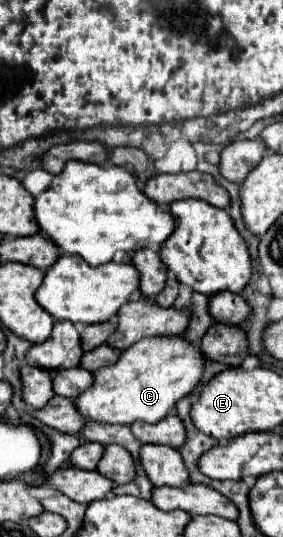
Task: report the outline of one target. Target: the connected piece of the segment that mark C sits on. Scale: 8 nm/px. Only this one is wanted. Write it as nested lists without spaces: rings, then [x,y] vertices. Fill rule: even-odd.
[[[147,337],[131,345],[131,349],[123,349],[115,365],[93,371],[93,385],[83,393],[79,393],[79,397],[75,397],[73,403],[87,421],[95,423],[111,423],[111,425],[131,425],[135,421],[155,423],[161,421],[169,411],[173,411],[175,403],[187,393],[191,393],[191,389],[199,383],[203,373],[203,361],[205,359],[201,351],[181,337]]]

